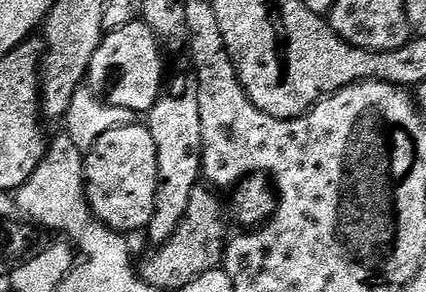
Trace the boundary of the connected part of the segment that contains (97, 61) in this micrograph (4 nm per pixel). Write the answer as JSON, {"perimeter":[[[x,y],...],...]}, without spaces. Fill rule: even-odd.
{"perimeter":[[[140,18],[107,33],[100,41],[98,50],[94,50],[86,77],[87,87],[110,106],[124,108],[130,114],[147,114],[158,102],[166,84],[166,68],[164,72],[164,56],[160,48],[161,41]]]}

